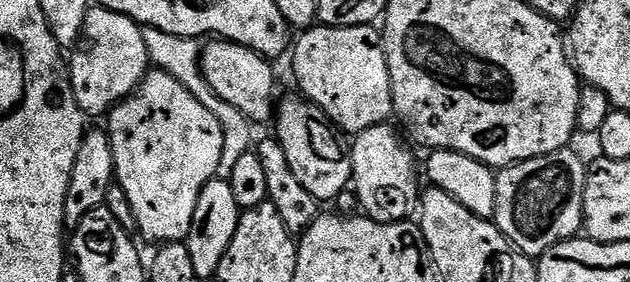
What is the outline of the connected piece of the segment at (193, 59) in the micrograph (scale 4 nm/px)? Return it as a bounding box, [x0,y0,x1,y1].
[142,28,252,178]

